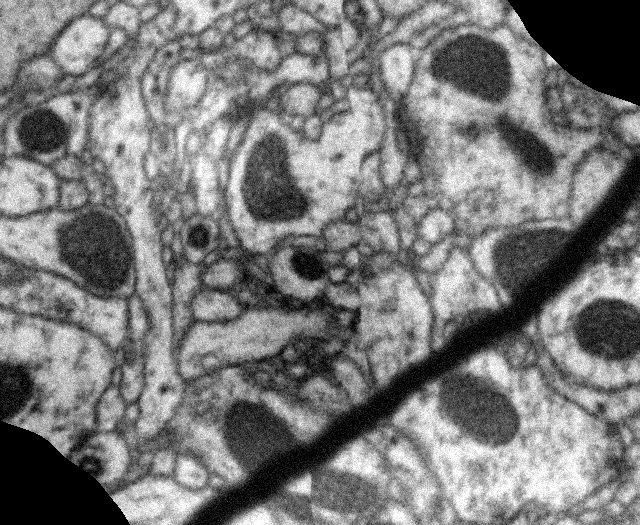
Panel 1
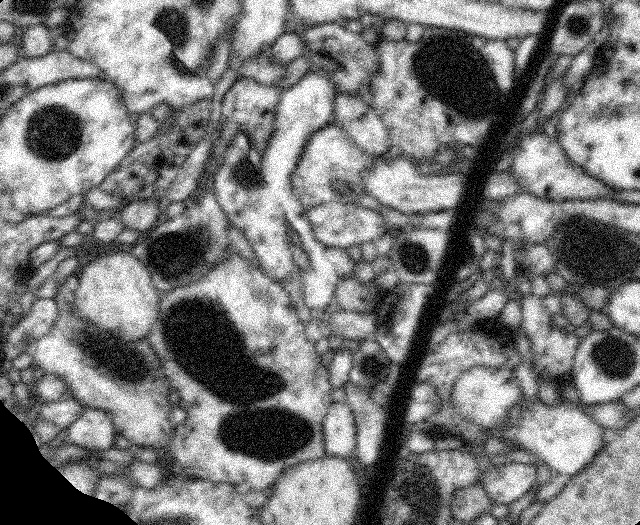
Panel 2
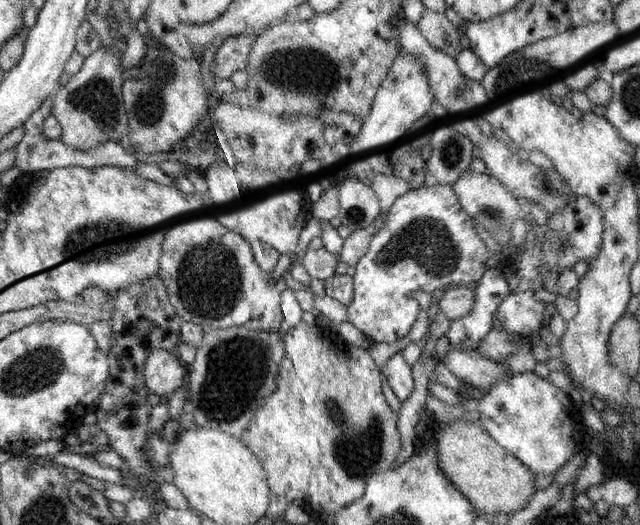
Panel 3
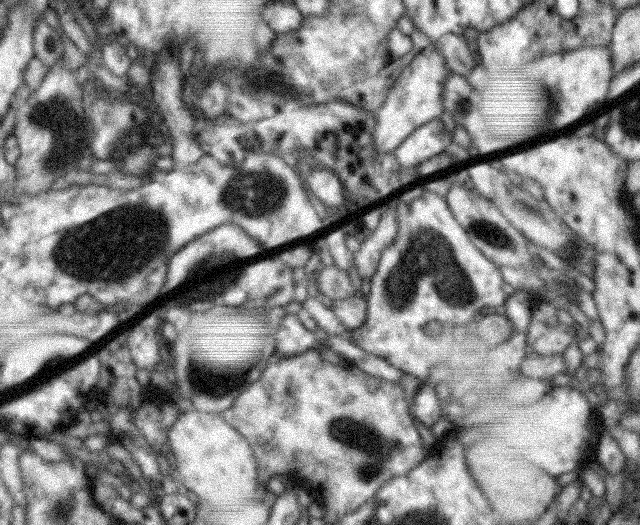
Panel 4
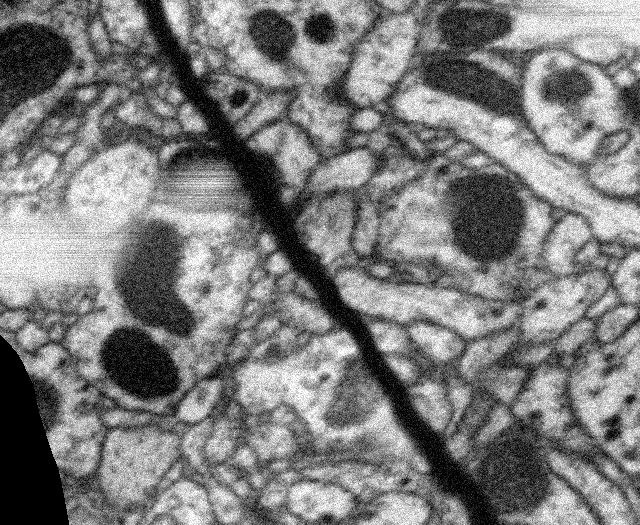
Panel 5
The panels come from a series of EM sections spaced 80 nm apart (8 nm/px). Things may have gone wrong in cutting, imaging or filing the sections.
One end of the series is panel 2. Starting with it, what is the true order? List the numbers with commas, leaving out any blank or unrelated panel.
2, 5, 1, 3, 4

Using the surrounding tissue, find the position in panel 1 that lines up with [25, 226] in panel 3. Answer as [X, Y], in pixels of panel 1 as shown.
[521, 483]

